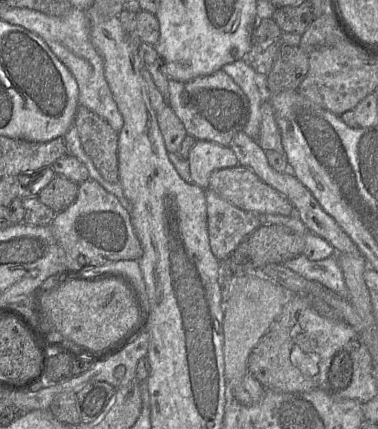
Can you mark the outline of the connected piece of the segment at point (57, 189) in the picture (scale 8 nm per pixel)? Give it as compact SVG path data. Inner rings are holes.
M56 175L37 198L56 214L68 208L77 198L79 184Z

